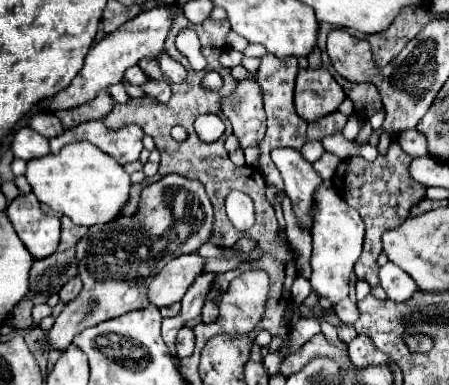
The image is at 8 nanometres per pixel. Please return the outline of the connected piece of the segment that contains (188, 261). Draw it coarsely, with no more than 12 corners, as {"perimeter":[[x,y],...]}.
{"perimeter":[[196,253],[166,263],[148,289],[150,303],[166,307],[204,271]]}

